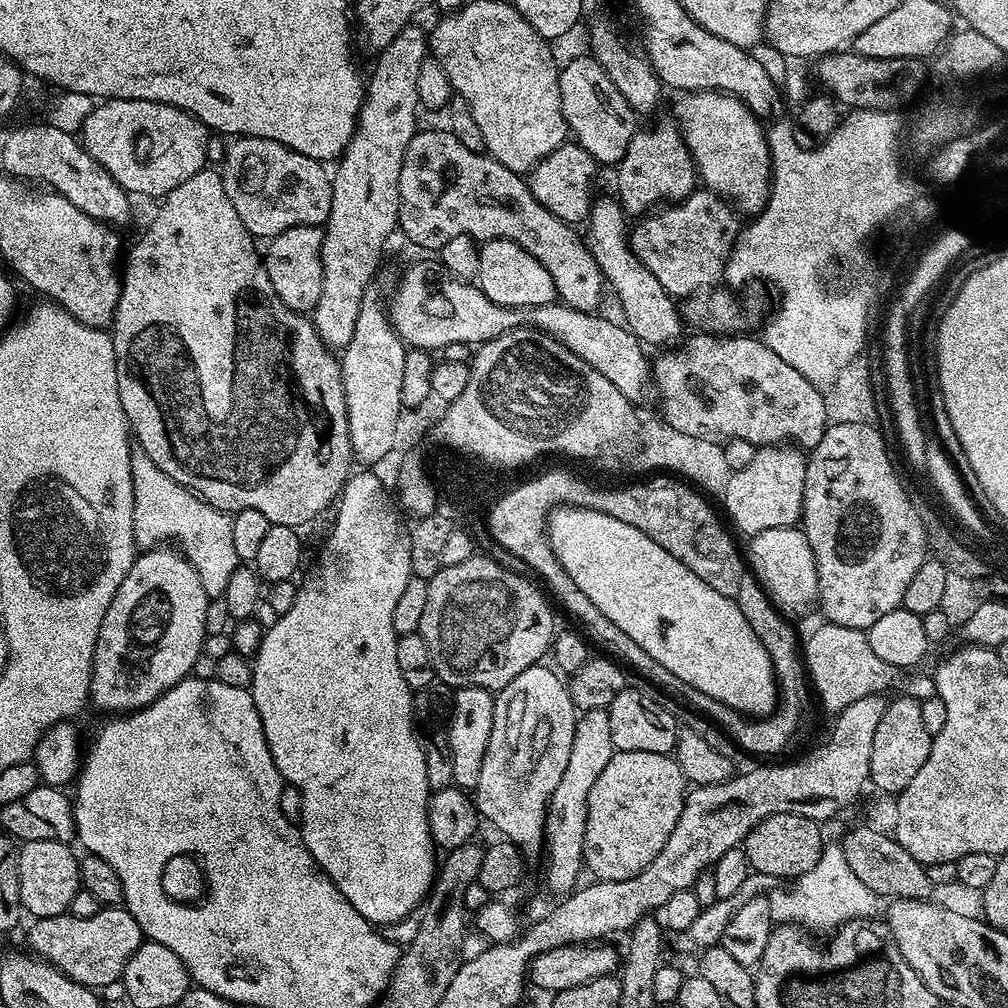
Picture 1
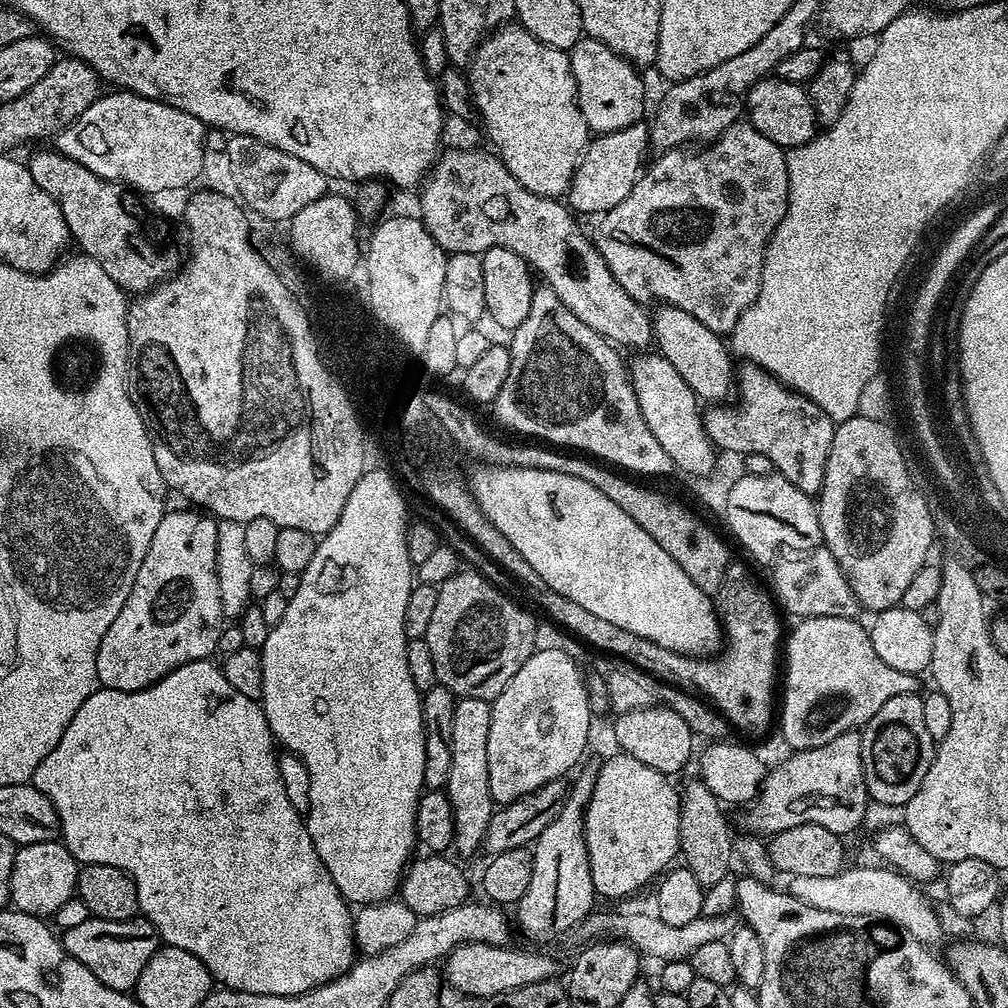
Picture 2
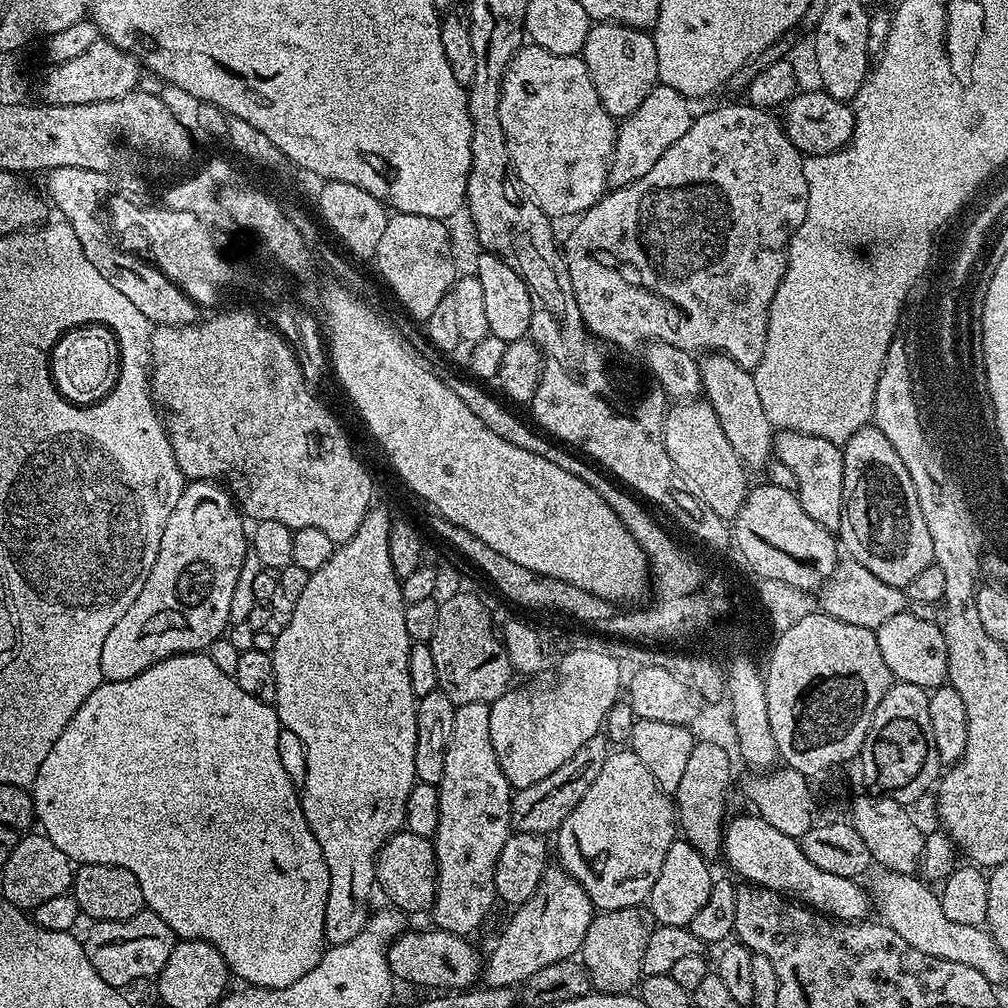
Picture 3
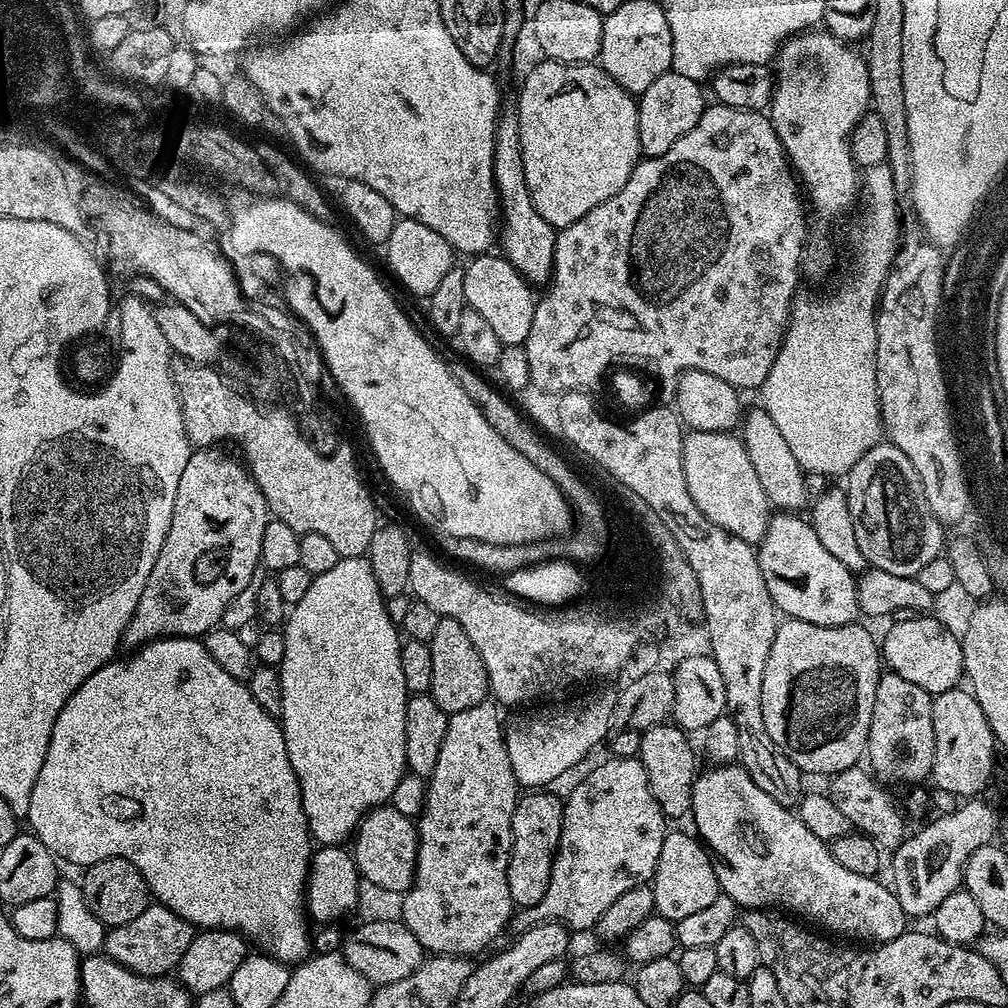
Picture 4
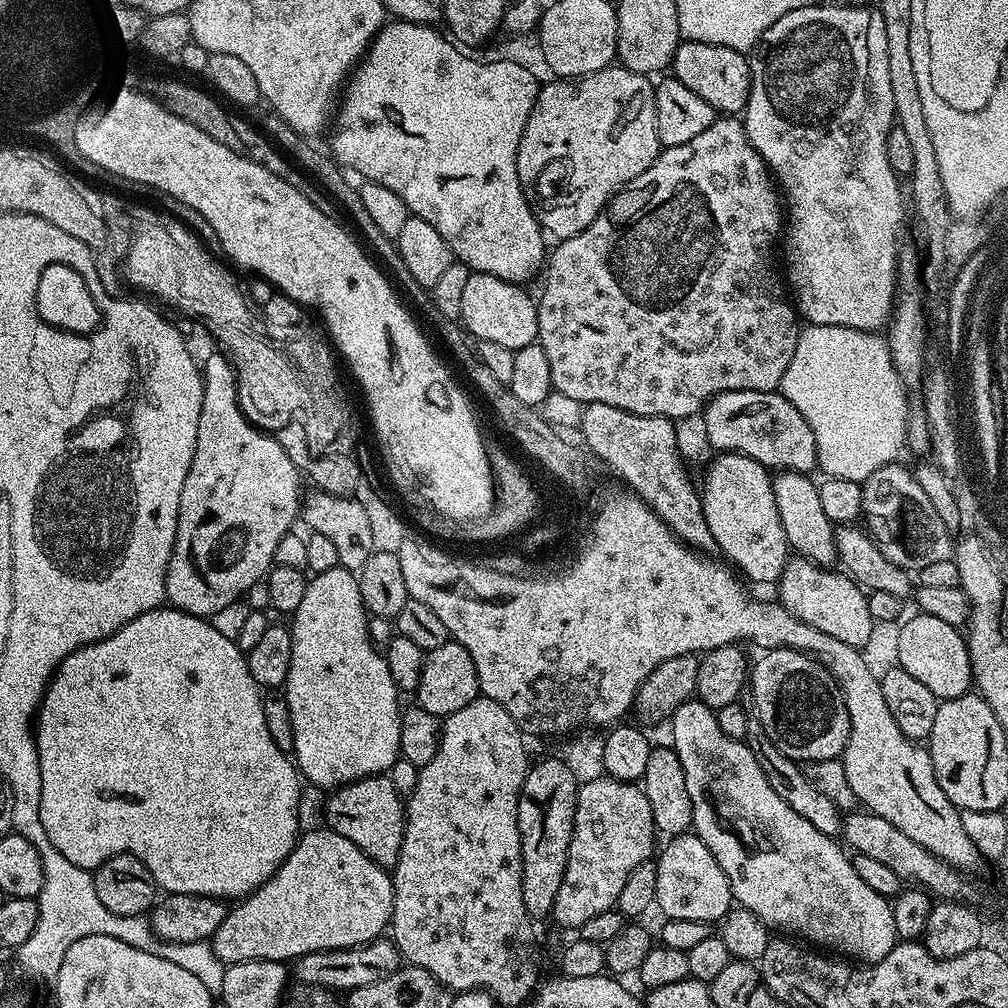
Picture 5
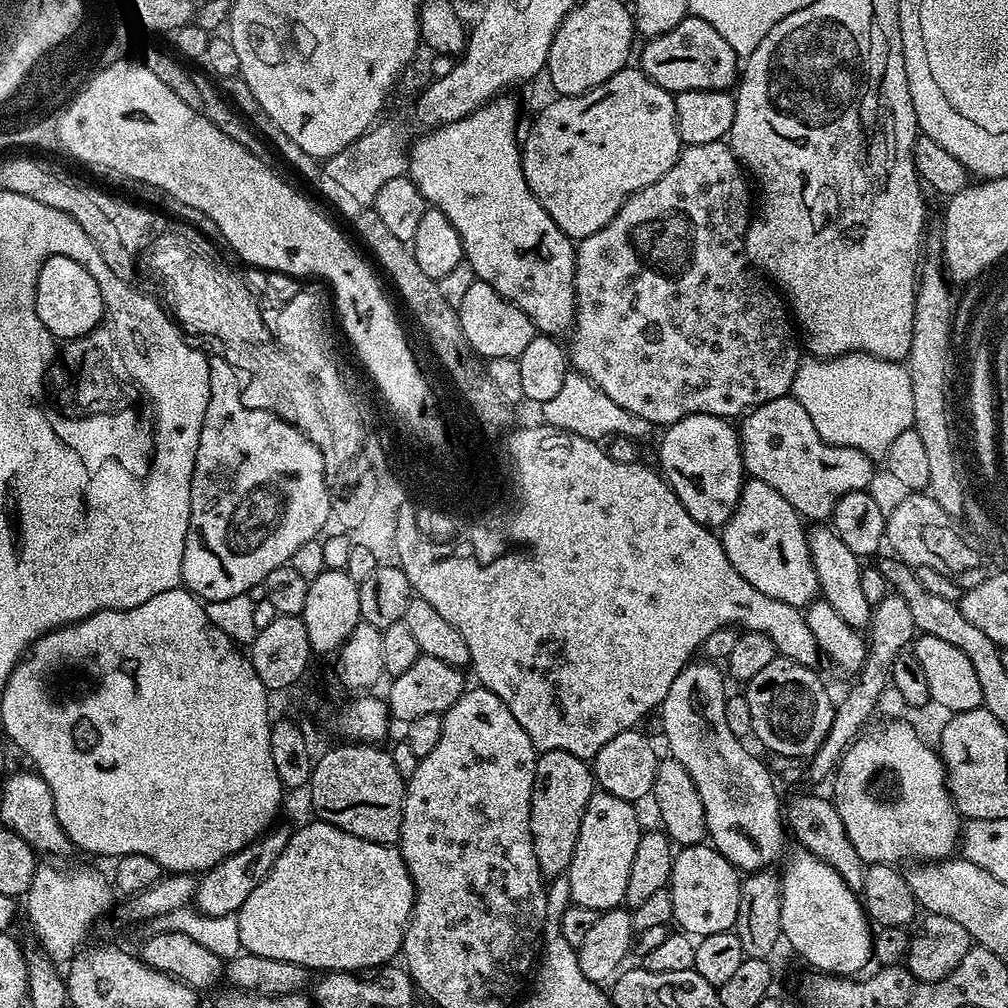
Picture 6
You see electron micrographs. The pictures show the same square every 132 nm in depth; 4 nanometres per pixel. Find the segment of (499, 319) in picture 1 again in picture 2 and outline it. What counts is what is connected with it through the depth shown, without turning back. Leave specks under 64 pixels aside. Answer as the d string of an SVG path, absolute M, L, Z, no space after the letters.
M652 350L633 356L636 357L630 360L632 385L642 418L646 418L646 426L650 426L650 434L658 438L662 450L670 454L677 469L681 468L692 476L709 477L715 469L718 452L704 429L701 401L696 399L694 390L686 386L682 374L678 374L664 356Z

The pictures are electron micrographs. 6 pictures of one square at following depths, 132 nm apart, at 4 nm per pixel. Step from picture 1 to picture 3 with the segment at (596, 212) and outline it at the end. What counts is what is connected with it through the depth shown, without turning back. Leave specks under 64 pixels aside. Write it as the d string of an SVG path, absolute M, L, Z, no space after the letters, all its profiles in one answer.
M710 352L700 360L700 384L703 399L707 400L714 414L718 414L722 434L726 434L730 446L734 446L734 454L738 454L749 469L763 469L774 456L774 429L758 399L758 386L754 386L752 372L721 352Z

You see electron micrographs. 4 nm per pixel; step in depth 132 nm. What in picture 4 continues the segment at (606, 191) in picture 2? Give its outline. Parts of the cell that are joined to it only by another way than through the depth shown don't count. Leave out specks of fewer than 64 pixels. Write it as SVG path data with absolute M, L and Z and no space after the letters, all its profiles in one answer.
M669 70L658 78L658 82L650 85L650 90L639 93L636 109L638 110L638 142L640 151L645 157L661 156L682 138L694 126L698 126L698 118L702 118L706 107L701 81L691 80L683 74Z

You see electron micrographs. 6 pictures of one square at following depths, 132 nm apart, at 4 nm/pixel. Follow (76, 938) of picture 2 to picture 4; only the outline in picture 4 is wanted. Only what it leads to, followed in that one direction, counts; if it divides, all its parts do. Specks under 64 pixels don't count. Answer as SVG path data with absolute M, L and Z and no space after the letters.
M152 902L146 910L142 910L142 914L138 914L138 918L134 918L134 922L108 928L102 952L138 975L167 977L175 973L176 967L182 962L182 954L186 954L186 946L190 946L193 935L193 925L178 918L178 914L171 912L165 904Z

